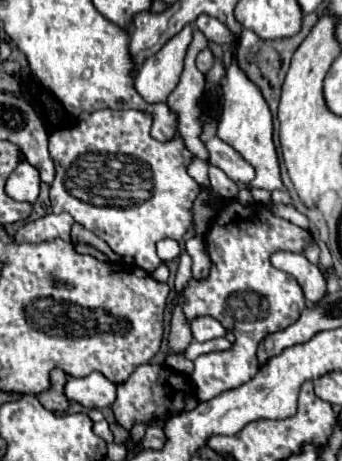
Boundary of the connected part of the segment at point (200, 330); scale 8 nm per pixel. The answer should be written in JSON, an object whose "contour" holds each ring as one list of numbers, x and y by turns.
{"contour":[[205,316,205,318,201,318,201,320,193,320,191,332,193,332,193,338,195,338,197,342,207,342,207,340,225,336,225,328,223,328,217,320,213,320,213,318,209,318,209,316]]}

